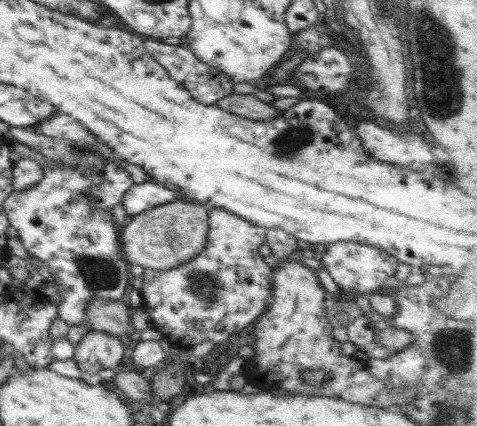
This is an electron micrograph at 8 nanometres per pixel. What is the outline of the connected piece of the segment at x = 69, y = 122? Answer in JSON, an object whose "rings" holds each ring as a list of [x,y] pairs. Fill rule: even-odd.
{"rings":[[[56,114],[51,120],[43,121],[36,127],[28,127],[37,134],[44,134],[56,139],[66,139],[68,142],[84,142],[94,144],[99,139],[90,130],[83,128],[80,122],[66,114]]]}

